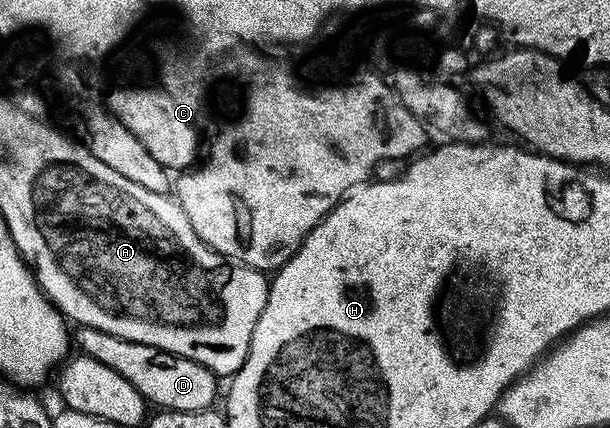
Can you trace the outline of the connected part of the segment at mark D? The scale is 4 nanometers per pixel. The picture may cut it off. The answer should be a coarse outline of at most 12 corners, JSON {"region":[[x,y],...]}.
{"region":[[83,326],[74,344],[149,405],[202,412],[218,377],[198,362]]}

